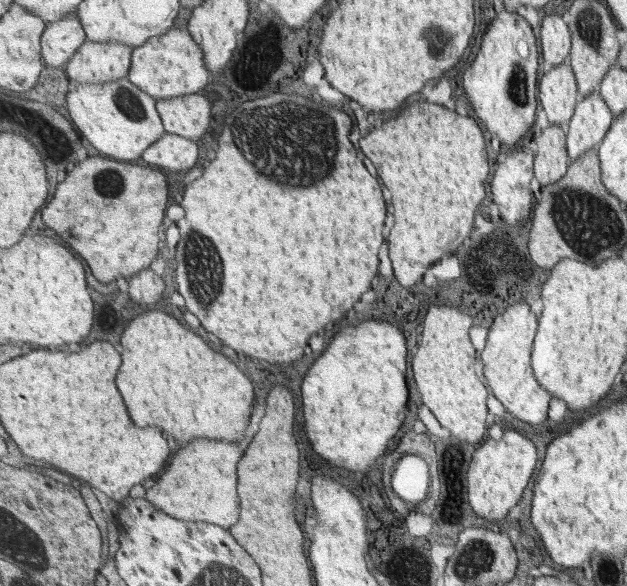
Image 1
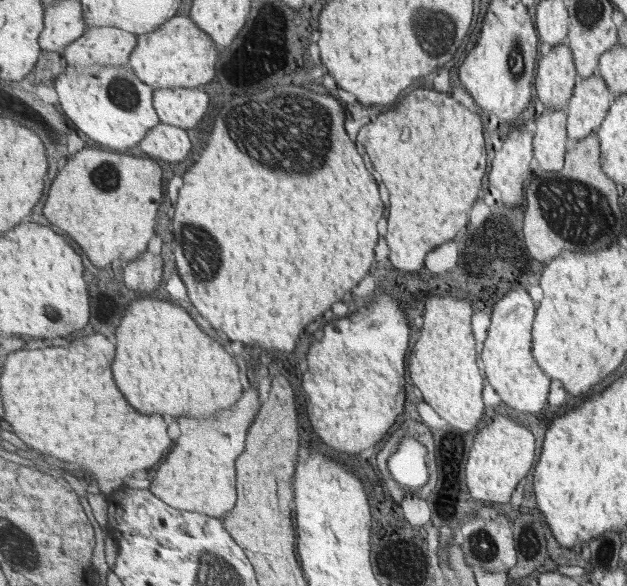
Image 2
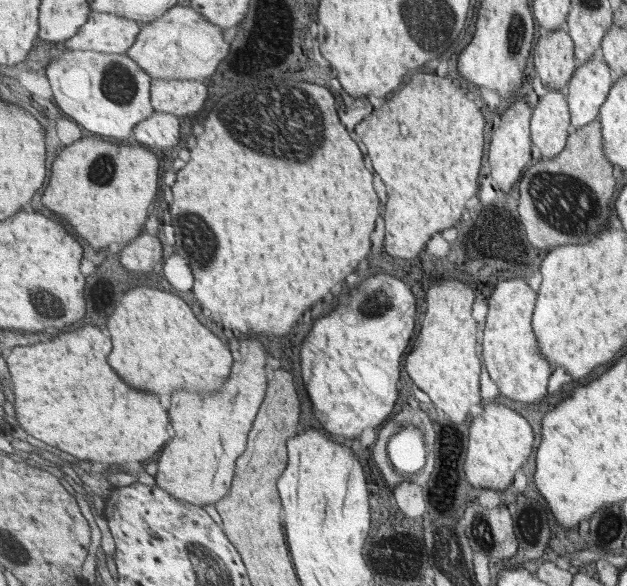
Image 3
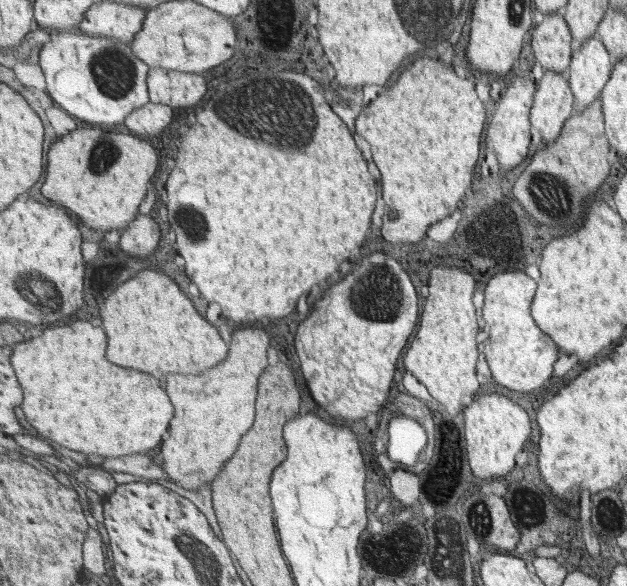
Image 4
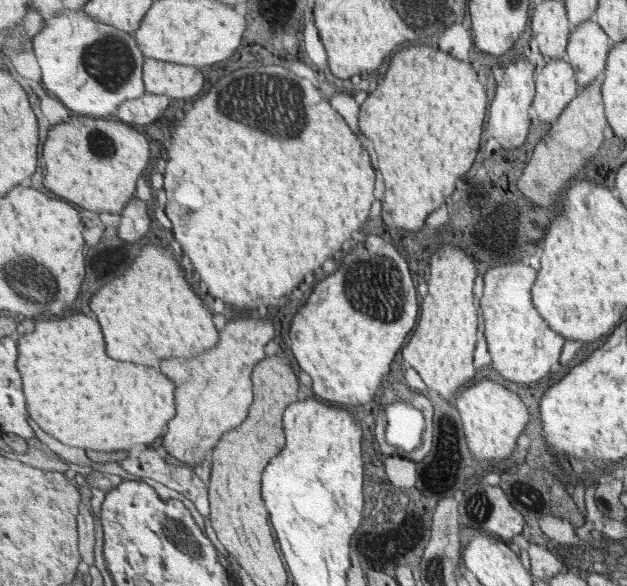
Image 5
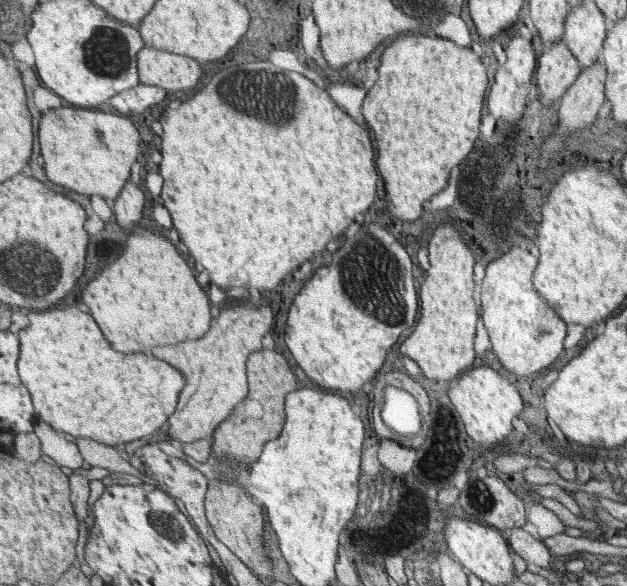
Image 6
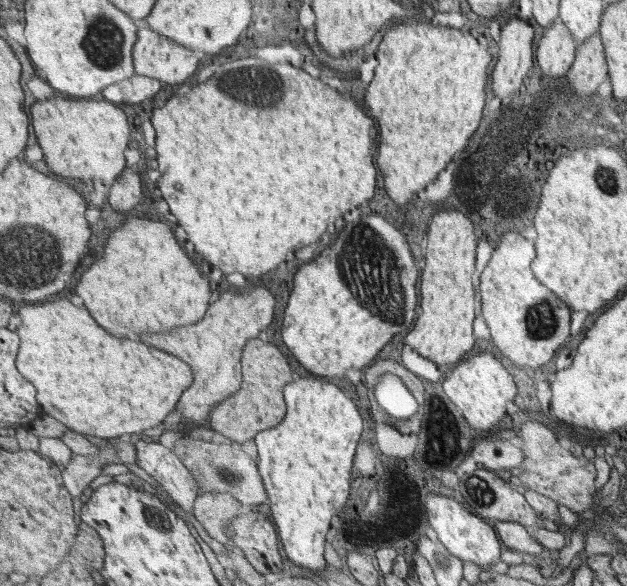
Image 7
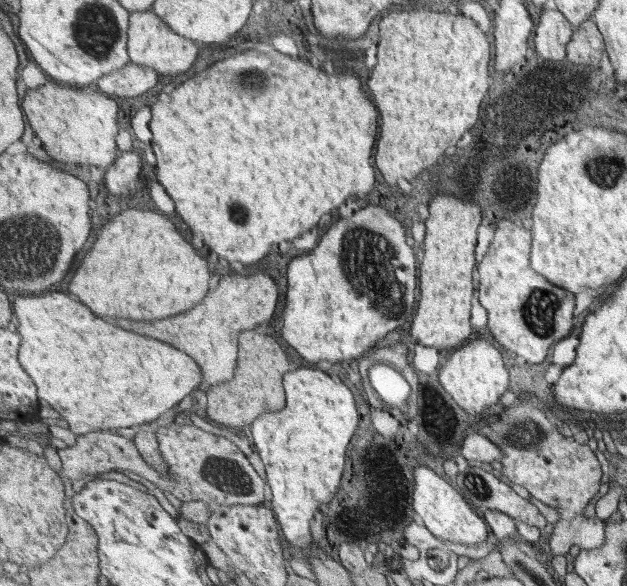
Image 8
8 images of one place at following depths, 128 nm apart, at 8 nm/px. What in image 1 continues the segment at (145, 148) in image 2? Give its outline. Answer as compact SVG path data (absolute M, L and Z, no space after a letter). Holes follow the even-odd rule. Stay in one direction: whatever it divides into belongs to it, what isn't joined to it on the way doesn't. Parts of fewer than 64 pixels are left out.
M166 132L159 142L149 147L141 158L143 164L171 172L181 170L191 172L197 160L199 160L199 146L195 141L170 132Z

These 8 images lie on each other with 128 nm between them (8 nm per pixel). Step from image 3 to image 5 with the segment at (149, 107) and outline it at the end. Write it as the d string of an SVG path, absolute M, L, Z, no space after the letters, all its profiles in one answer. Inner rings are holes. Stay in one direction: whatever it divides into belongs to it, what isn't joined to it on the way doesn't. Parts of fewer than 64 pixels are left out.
M64 9L53 18L44 19L42 31L32 39L33 51L42 72L42 92L50 93L75 112L97 118L114 118L115 110L126 100L135 100L146 93L144 64L146 57L131 32L95 21L82 10Z

